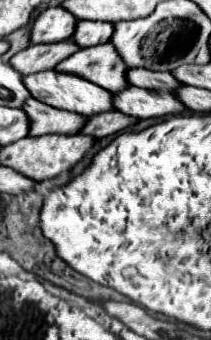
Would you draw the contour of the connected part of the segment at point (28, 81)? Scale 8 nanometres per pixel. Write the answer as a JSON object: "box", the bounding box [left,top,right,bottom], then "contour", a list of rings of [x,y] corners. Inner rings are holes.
{"box":[24,71,114,117],"contour":[[[42,71],[42,73],[34,73],[34,75],[24,77],[24,85],[32,93],[32,97],[42,99],[44,103],[50,103],[52,107],[74,111],[74,113],[80,113],[80,115],[86,115],[86,117],[114,109],[114,93],[106,91],[104,87],[98,87],[96,83],[90,83],[88,79],[80,79],[72,73]]]}

